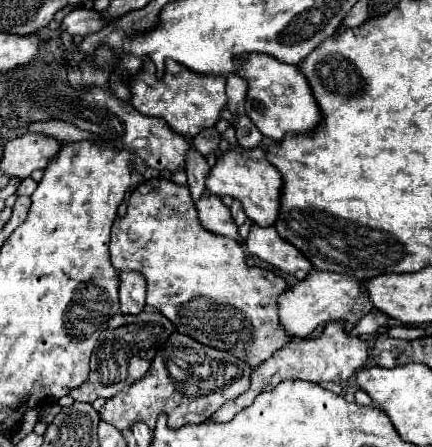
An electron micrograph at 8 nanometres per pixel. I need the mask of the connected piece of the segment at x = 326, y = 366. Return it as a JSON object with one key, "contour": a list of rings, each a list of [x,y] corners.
{"contour":[[[328,322],[324,334],[320,338],[314,340],[294,340],[290,342],[290,346],[284,346],[282,350],[278,350],[270,360],[262,362],[262,366],[254,368],[250,374],[250,388],[240,394],[238,398],[226,402],[220,410],[216,410],[206,422],[228,422],[232,420],[242,408],[250,406],[254,402],[254,398],[262,392],[274,390],[280,382],[296,378],[296,380],[308,380],[308,382],[336,382],[342,384],[348,378],[352,378],[356,374],[358,368],[362,368],[362,364],[368,358],[368,344],[364,340],[360,340],[358,336],[348,336],[348,332],[344,330],[344,322]]]}

